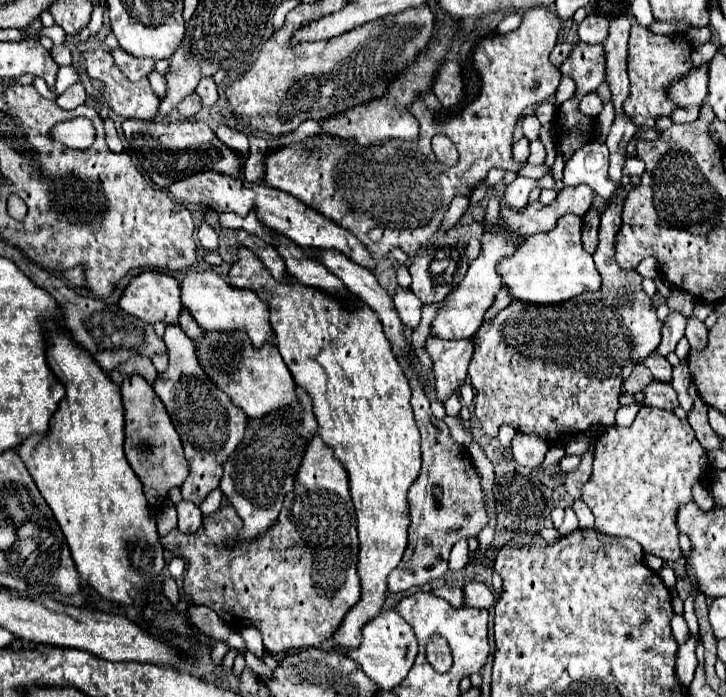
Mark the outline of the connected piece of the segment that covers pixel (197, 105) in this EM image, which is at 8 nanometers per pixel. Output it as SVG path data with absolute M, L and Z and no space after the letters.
M189 94L189 96L177 106L177 110L179 110L179 114L181 114L183 118L191 118L191 116L195 116L195 114L201 110L201 98L199 98L197 94Z

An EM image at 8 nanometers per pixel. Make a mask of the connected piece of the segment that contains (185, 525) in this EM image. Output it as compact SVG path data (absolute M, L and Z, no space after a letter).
M181 500L177 506L177 518L179 518L179 530L181 532L197 532L197 528L201 526L201 520L203 520L203 514L199 510L199 506L195 504L189 504L187 500Z

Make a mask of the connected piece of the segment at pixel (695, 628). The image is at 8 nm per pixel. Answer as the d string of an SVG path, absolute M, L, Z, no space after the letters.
M694 595L688 597L684 601L683 616L687 622L690 632L697 637L699 633L699 626L698 626L698 619L694 611Z

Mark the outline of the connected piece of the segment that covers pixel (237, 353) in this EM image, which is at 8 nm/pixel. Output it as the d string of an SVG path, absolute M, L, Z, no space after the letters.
M205 330L203 336L195 338L195 350L197 350L197 360L203 372L247 416L251 418L263 416L265 412L269 412L269 408L283 408L289 402L293 404L295 380L289 368L285 366L275 342L255 348L243 330L235 330L235 332L207 332Z

